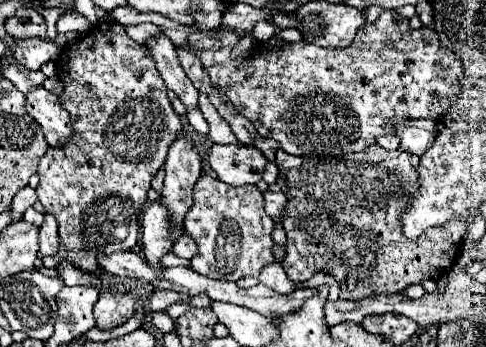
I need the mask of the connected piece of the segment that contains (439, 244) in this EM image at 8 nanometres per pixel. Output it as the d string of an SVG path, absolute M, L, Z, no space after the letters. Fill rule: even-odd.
M181 47L175 49L191 83L209 95L219 115L229 121L239 143L257 147L267 161L277 165L277 185L289 199L283 217L287 257L281 265L293 283L327 271L337 279L341 299L361 301L369 295L399 293L421 279L439 279L457 263L469 229L467 219L451 219L445 225L429 227L417 241L409 241L409 237L401 233L401 209L405 209L405 201L417 193L417 155L401 149L387 151L379 145L333 159L287 155L277 141L261 137L257 129L233 109L231 101L209 81L209 75L195 55Z

